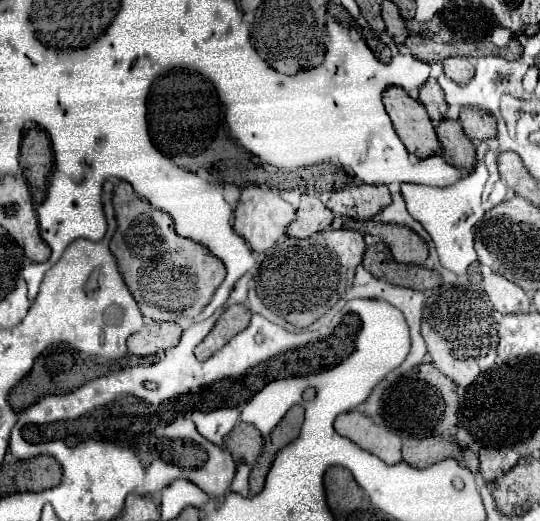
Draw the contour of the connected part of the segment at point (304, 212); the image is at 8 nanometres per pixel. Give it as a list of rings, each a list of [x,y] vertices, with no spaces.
[[[304,193],[300,199],[300,207],[296,211],[296,219],[288,225],[288,233],[292,237],[310,237],[312,233],[330,227],[334,213],[318,199],[318,195]]]

